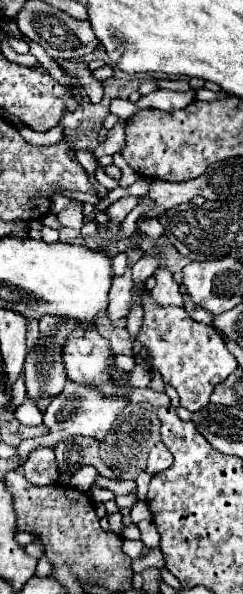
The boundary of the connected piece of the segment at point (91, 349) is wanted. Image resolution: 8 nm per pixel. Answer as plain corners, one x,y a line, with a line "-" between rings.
76,327
76,331
68,337
68,345
62,351
62,357
64,357
64,365
66,365
66,373
68,373
70,381
74,381
78,385
86,385
86,387
96,387
98,393
102,393
104,397
126,397
128,403
148,401
154,407
158,407
158,405
170,405
170,399
168,399
166,393
156,393
152,389
148,389
148,391
122,389
122,387
118,387
118,385
112,383
110,365
112,365
114,353
110,349
110,343
104,337
100,337
100,333
96,329
84,331
82,327

